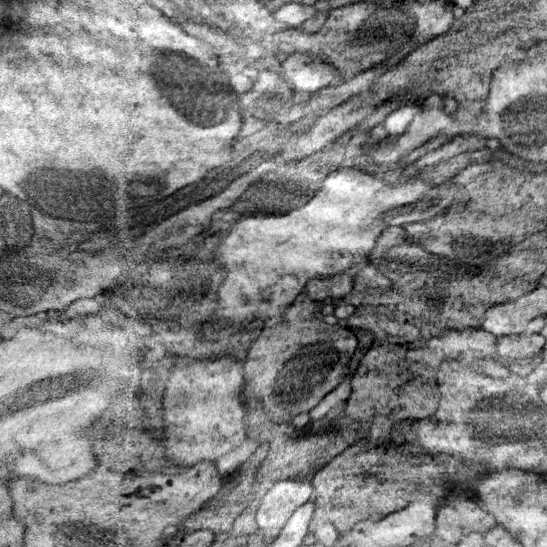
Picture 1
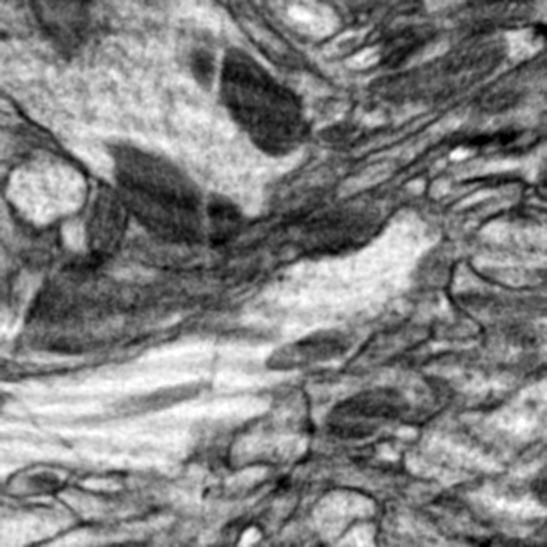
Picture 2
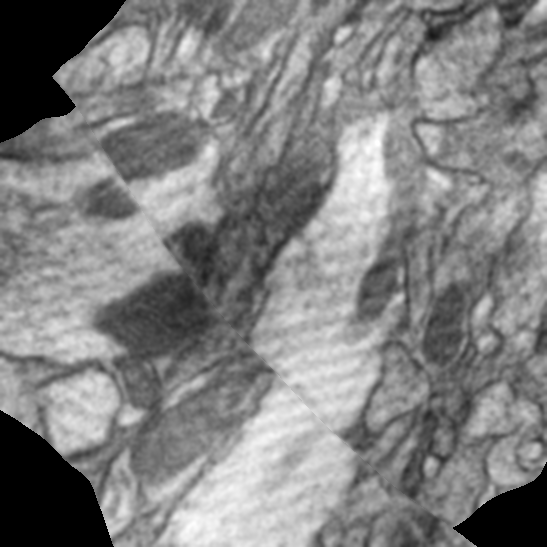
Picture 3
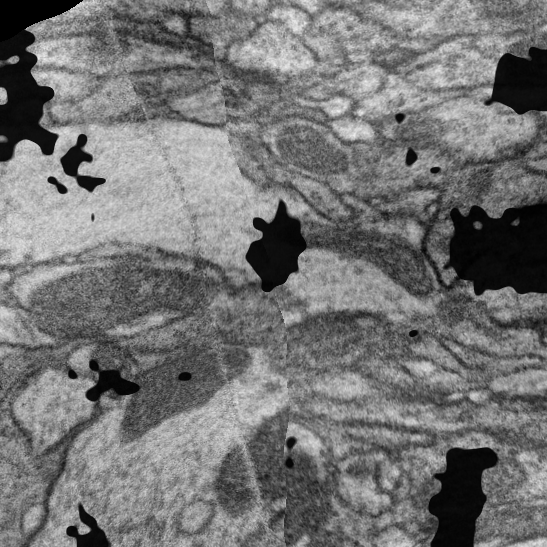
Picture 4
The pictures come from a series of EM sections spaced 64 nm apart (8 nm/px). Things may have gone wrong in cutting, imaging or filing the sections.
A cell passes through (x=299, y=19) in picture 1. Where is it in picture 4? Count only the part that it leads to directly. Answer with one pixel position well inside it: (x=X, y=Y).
(x=392, y=538)

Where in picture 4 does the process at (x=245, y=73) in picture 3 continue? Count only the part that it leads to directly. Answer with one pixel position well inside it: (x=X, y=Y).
(x=389, y=476)

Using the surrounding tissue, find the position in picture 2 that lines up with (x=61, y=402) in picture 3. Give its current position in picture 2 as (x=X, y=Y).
(x=34, y=163)

